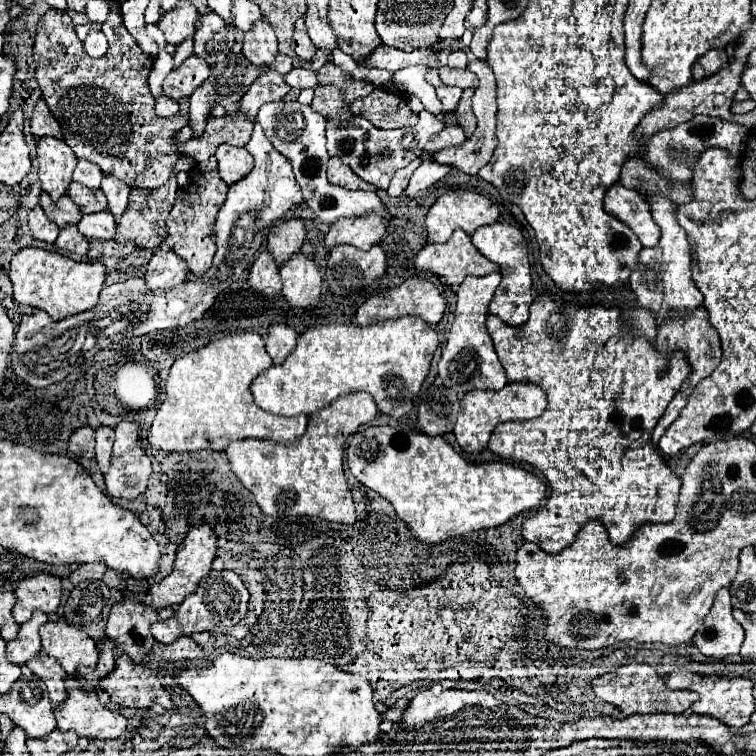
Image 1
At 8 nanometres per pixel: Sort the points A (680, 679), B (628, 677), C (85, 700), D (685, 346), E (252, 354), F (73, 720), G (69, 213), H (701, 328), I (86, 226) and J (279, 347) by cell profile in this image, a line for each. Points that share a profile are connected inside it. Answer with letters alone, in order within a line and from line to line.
A
B
C F
D H
E
G
I
J

